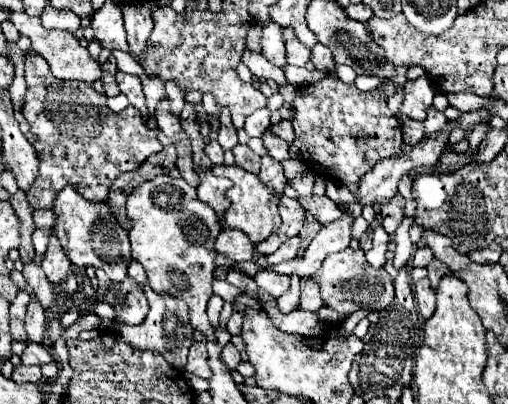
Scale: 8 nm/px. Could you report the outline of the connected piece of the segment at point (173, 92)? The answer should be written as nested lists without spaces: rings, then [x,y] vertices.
[[[167,82],[167,98],[171,100],[171,112],[173,114],[181,114],[183,106],[185,106],[185,90],[179,90],[179,86],[175,86],[175,82]]]

